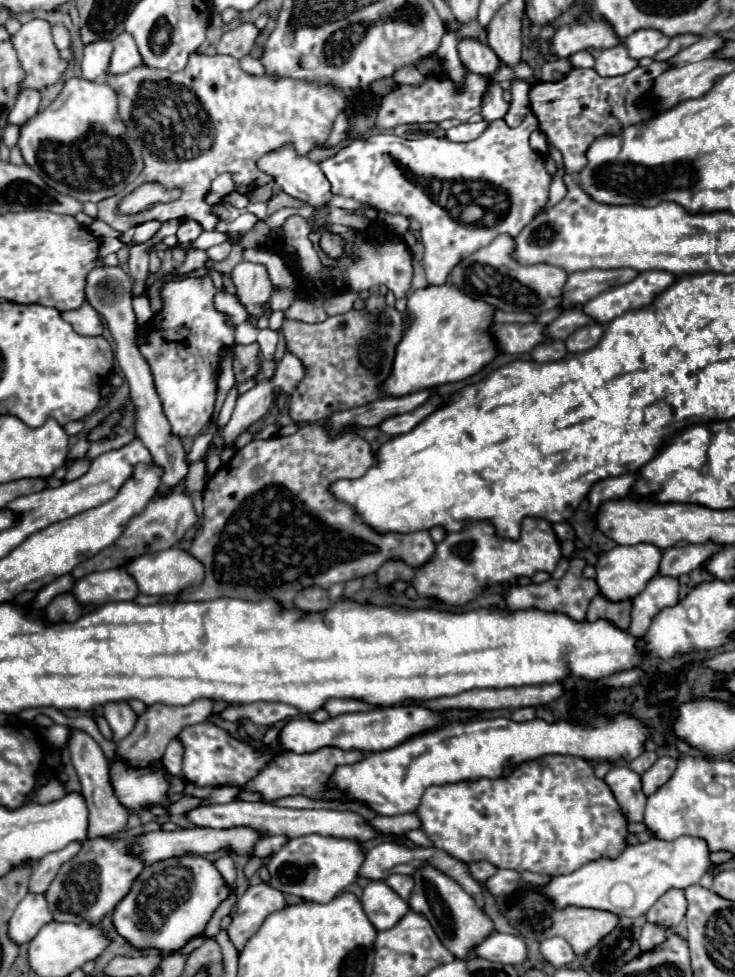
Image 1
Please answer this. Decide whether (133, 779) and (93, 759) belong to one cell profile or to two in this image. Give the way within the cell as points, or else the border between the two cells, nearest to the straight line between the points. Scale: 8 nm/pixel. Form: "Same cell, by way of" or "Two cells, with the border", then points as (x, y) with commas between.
Two cells, with the border (111, 763), (110, 778), (114, 792), (118, 796), (118, 800), (133, 815)

